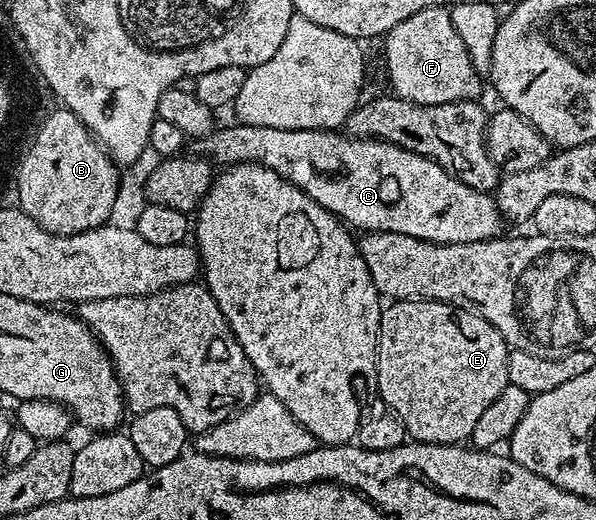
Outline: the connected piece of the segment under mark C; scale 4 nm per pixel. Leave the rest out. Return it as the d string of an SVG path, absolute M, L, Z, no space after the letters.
M241 123L235 127L218 126L208 136L191 139L189 151L199 158L209 158L218 166L261 162L285 180L293 182L297 188L304 190L304 194L308 194L308 198L324 206L333 216L359 233L408 234L408 238L420 238L433 244L480 242L503 235L504 217L498 209L497 199L491 193L464 186L464 182L457 180L452 173L445 172L439 164L420 154L412 154L412 150L404 150L392 142L343 134L338 130L269 129L268 126Z

